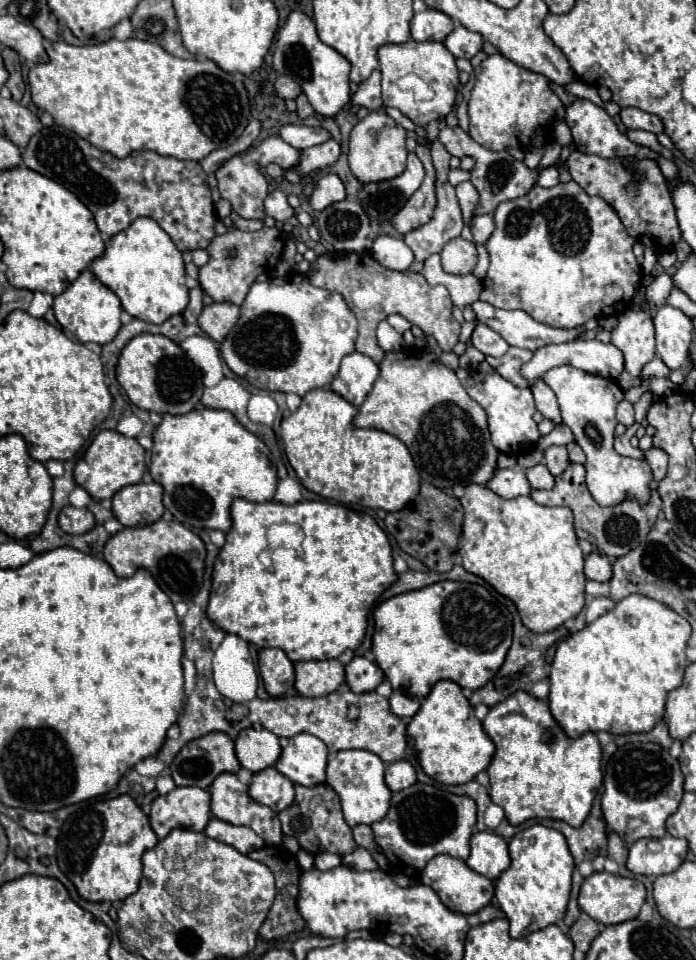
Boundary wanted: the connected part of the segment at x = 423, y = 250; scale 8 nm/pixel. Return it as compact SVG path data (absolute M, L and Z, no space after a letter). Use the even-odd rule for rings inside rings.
M435 139L431 143L431 157L433 157L433 165L437 169L437 211L435 215L431 217L431 221L427 225L421 225L419 229L413 229L411 233L405 233L403 239L405 243L411 247L411 251L415 253L415 259L417 261L425 261L427 257L431 257L433 253L439 253L443 249L443 245L455 237L459 237L461 229L463 229L463 219L461 219L461 209L459 209L459 203L457 203L457 197L455 197L455 187L449 185L447 181L447 173L449 173L449 159L451 159L451 153L445 149L445 145Z

